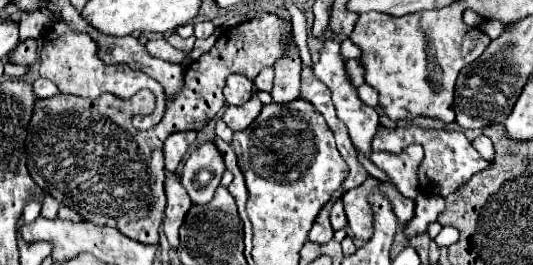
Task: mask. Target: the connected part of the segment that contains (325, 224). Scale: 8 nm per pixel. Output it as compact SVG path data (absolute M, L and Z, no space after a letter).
M334 202L324 204L324 208L320 210L320 216L316 216L316 224L314 224L312 230L310 230L310 238L308 238L308 240L326 244L328 240L334 238L334 230L332 230L332 226L330 226L330 218L328 218L332 206L334 206Z

